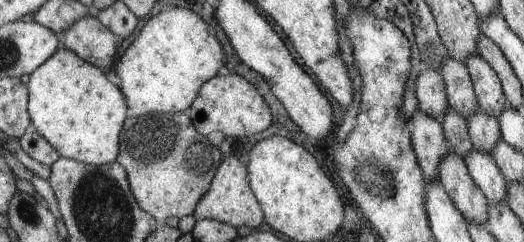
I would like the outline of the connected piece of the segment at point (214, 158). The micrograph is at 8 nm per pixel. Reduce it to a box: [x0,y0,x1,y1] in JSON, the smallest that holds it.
[115,112,222,225]

